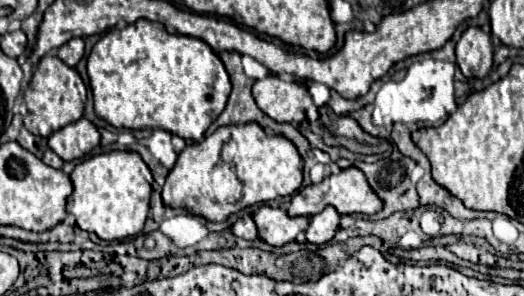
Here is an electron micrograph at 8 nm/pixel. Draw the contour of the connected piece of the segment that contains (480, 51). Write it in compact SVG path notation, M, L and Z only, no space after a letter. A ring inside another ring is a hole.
M468 27L456 43L456 63L464 77L486 77L492 67L492 41L480 27Z

